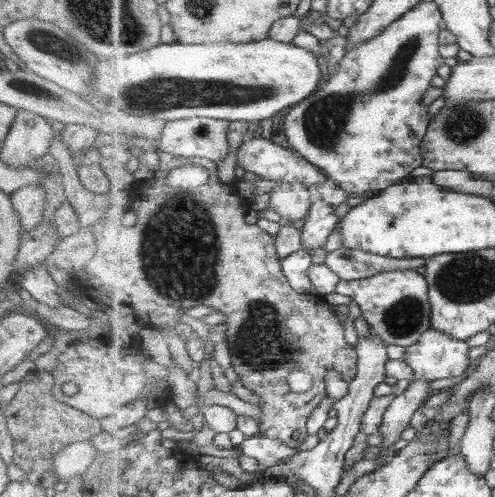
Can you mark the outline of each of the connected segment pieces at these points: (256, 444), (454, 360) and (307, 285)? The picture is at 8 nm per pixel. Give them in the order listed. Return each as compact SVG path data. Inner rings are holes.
M260 434L249 438L240 438L242 452L250 458L255 458L260 466L276 466L287 458L299 453L298 449L284 444L281 440L262 437Z
M436 327L426 331L422 338L406 349L402 358L412 366L414 380L442 380L452 376L462 376L468 366L474 363L470 359L470 345Z
M303 248L283 259L283 268L290 279L293 288L302 294L314 289L314 282L309 275L310 267L314 264L313 253Z

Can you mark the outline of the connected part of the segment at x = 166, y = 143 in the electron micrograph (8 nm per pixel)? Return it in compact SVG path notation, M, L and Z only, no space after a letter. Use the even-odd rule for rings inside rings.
M186 118L168 122L163 132L162 153L182 156L193 162L207 158L220 163L232 155L228 140L231 120Z

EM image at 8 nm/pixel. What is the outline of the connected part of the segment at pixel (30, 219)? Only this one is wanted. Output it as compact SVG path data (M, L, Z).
M29 184L12 193L11 203L19 214L23 232L43 220L46 189L40 184Z

